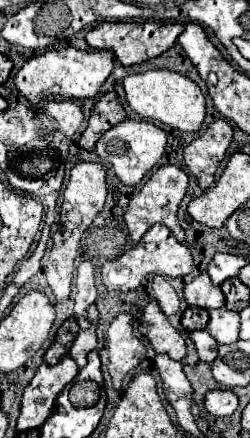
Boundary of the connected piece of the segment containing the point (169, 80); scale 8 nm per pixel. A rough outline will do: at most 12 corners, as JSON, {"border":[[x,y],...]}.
{"border":[[169,69],[123,79],[129,107],[147,121],[199,131],[201,89]]}

